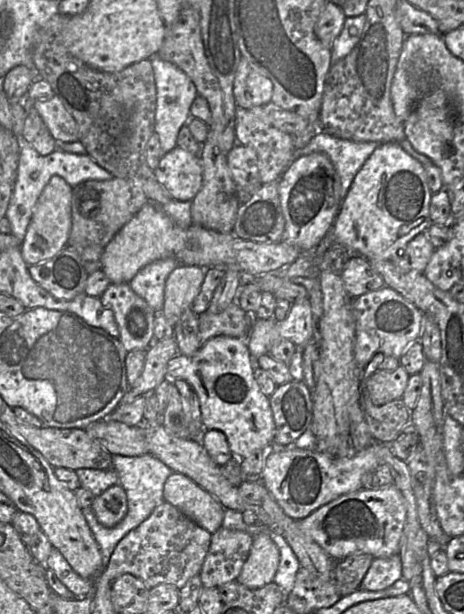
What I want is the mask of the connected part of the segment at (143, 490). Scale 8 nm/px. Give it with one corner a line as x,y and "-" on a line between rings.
152,454
127,457
123,455
112,455
113,468
119,477
119,485
123,487
127,495
128,511
123,520
112,528
101,525
92,508
82,509
82,513
92,531
95,541
98,544
103,567
108,565
110,557
119,541
131,530
143,523
152,512
164,502
163,489
167,478
173,473
165,463

